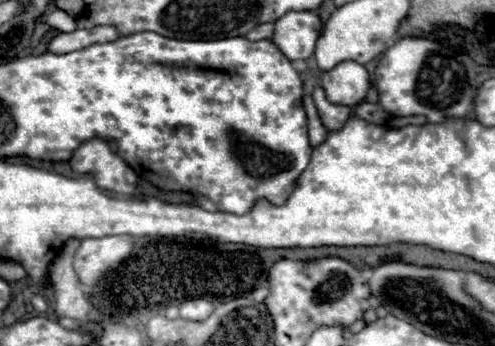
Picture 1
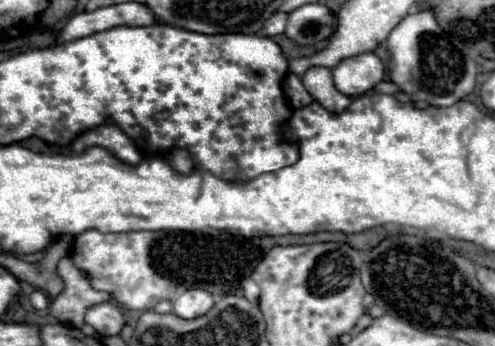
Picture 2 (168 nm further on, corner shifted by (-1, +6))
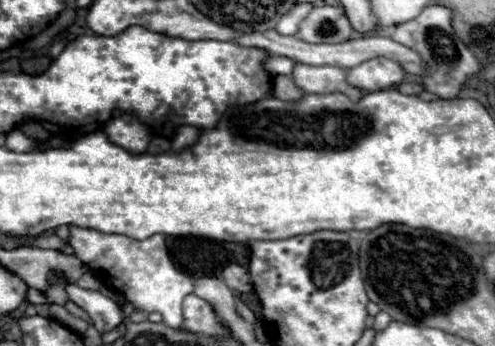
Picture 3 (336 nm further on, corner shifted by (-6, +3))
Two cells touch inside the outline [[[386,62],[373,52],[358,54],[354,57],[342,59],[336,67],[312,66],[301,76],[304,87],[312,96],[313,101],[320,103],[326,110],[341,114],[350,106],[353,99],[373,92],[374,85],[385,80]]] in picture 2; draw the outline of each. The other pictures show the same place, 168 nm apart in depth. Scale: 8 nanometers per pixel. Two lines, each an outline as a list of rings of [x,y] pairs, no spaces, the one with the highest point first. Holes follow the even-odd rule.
[[[373,52],[342,59],[331,69],[338,92],[351,99],[373,92],[374,85],[385,80],[386,62]]]
[[[312,66],[301,76],[301,80],[313,101],[332,113],[341,114],[353,102],[353,99],[336,90],[328,67]]]

